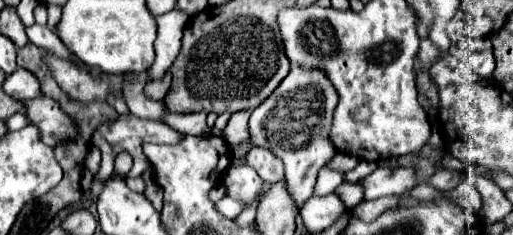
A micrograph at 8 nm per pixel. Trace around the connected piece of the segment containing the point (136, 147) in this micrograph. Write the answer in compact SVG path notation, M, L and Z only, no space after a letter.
M134 114L120 116L120 120L116 120L116 124L112 124L112 128L100 128L100 132L96 132L96 136L92 136L92 144L96 148L100 148L100 152L102 152L102 166L100 166L98 174L96 174L96 180L104 182L114 174L114 158L122 150L128 150L128 153L133 158L133 167L127 177L142 178L143 173L150 167L150 163L142 151L142 138L150 138L152 144L178 144L178 142L184 140L184 134L170 128L168 124L154 122L154 120L142 120L142 118L136 118Z

